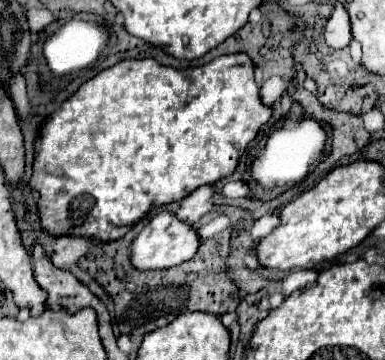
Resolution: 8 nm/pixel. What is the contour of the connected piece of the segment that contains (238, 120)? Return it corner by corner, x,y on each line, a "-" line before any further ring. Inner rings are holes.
227,54
211,60
205,66
197,68
187,68
187,70
175,70
169,66
161,66
153,58
143,58
143,60
121,60
115,66
101,70
97,76
87,80
85,84
79,86
79,90
69,96
61,108
57,108
41,126
41,132
37,136
34,148
33,174
29,180
29,188
39,192
39,222
41,230
45,230
49,236
73,236
73,238
95,238
101,242
109,240
109,224
111,226
133,226
135,222
141,220
153,206
163,206
169,202
179,202
185,196
189,196
193,190
205,184
215,184
217,180
233,174
237,168
239,156
245,152
247,144
255,138
259,128
271,118
271,108
261,104
259,98
259,88
253,78
255,66
249,60
247,54

